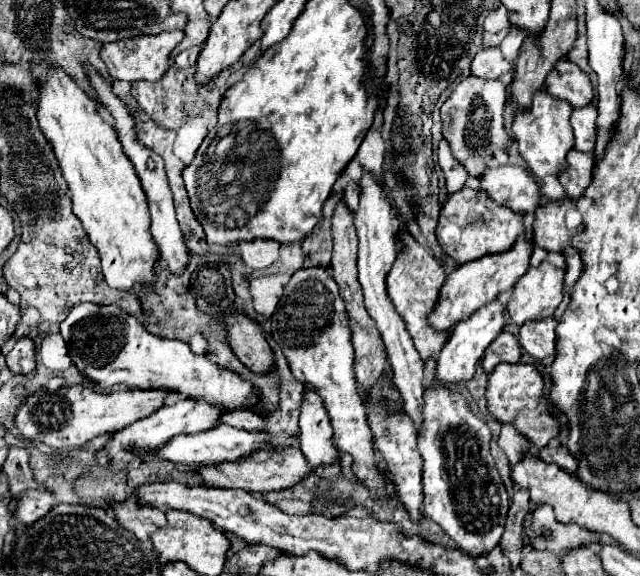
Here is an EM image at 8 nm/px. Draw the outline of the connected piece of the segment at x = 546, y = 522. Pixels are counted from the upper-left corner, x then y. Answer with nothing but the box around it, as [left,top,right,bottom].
[525,505,601,555]

